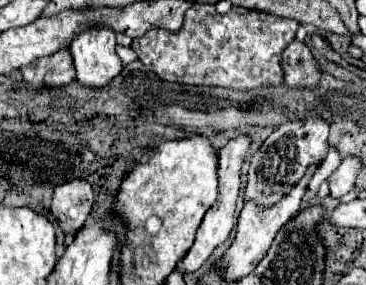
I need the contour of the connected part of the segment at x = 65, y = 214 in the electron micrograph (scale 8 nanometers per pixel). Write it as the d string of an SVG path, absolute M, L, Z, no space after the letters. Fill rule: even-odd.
M71 180L55 188L49 210L65 234L77 234L91 212L91 204L93 188L89 182Z

